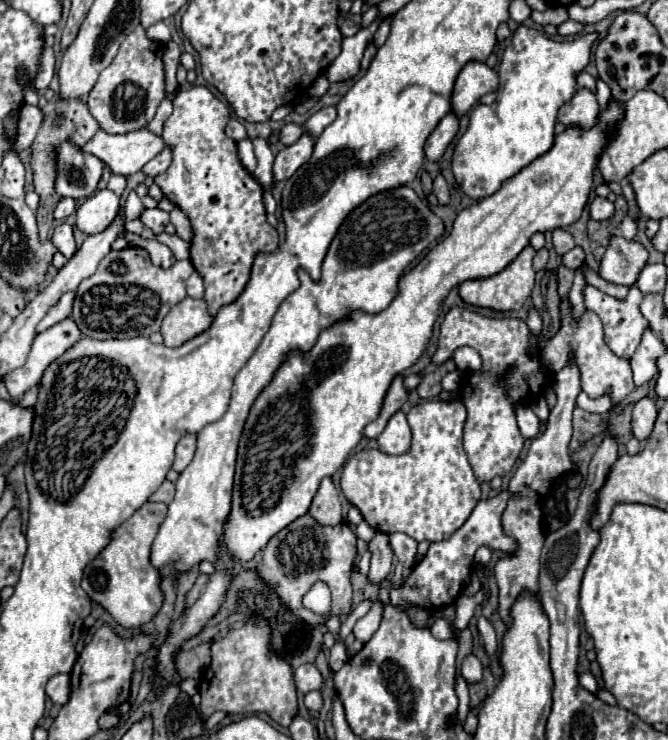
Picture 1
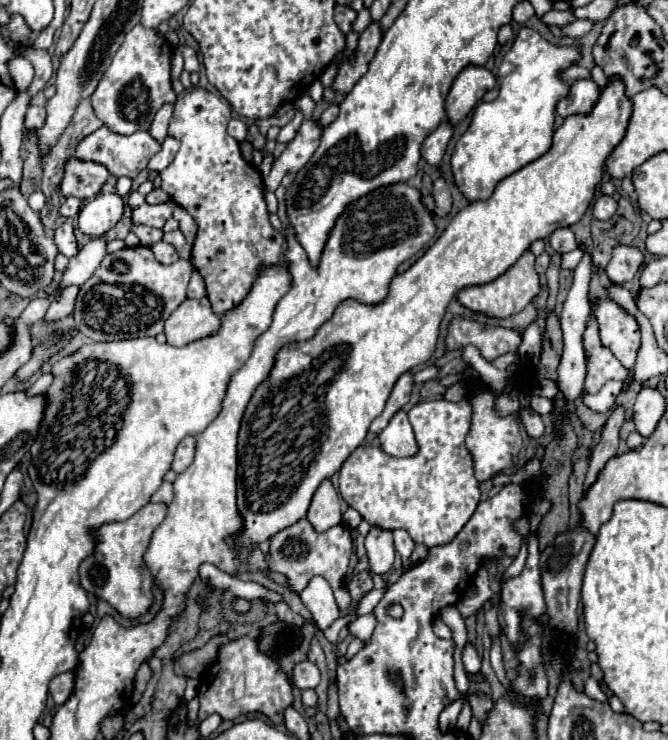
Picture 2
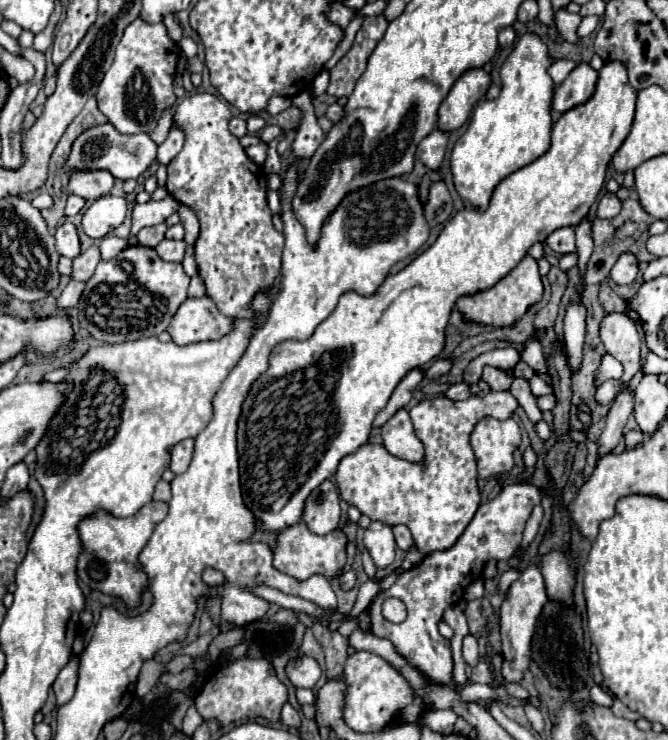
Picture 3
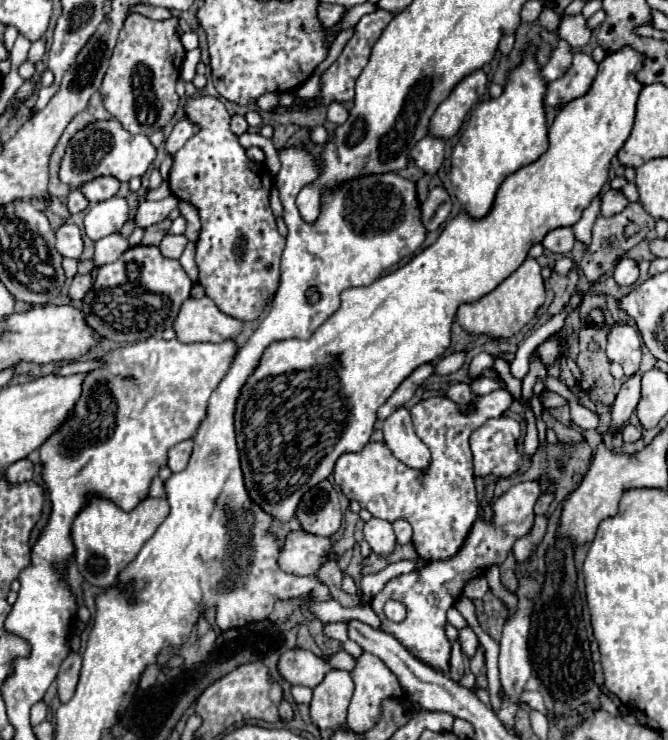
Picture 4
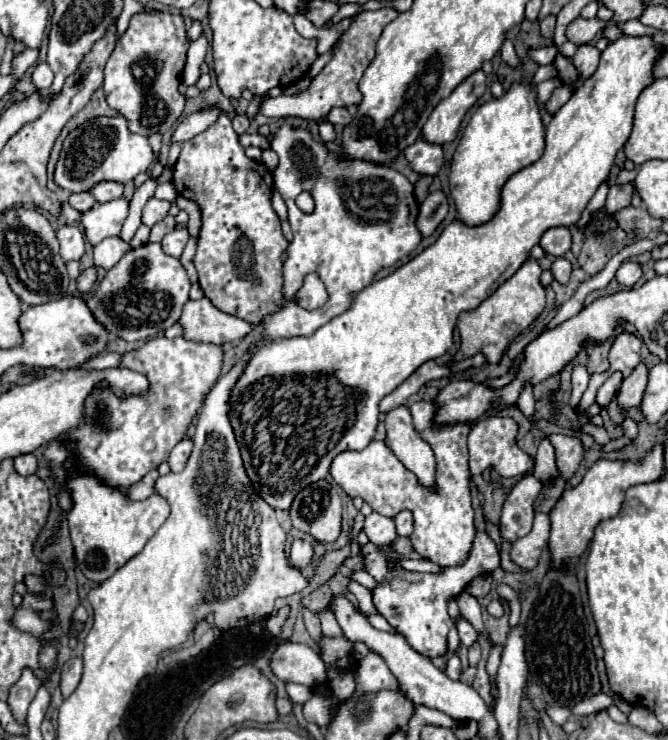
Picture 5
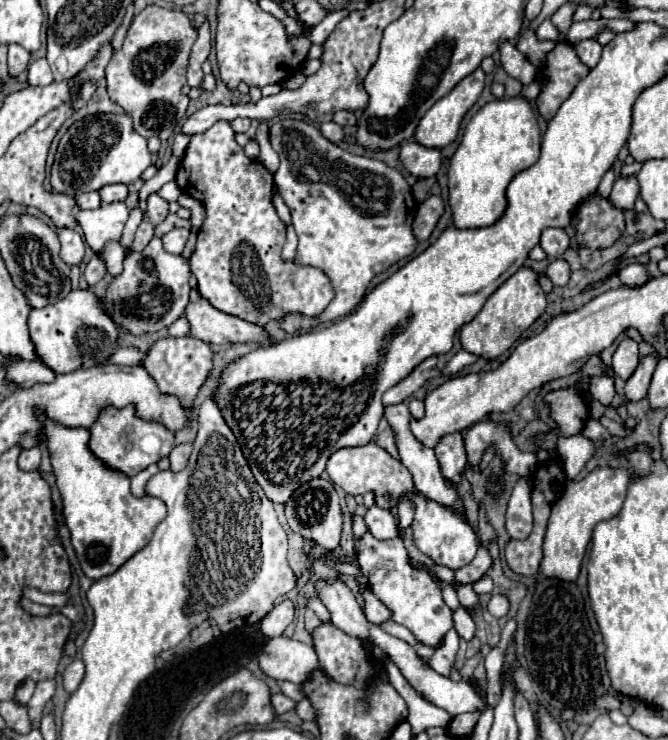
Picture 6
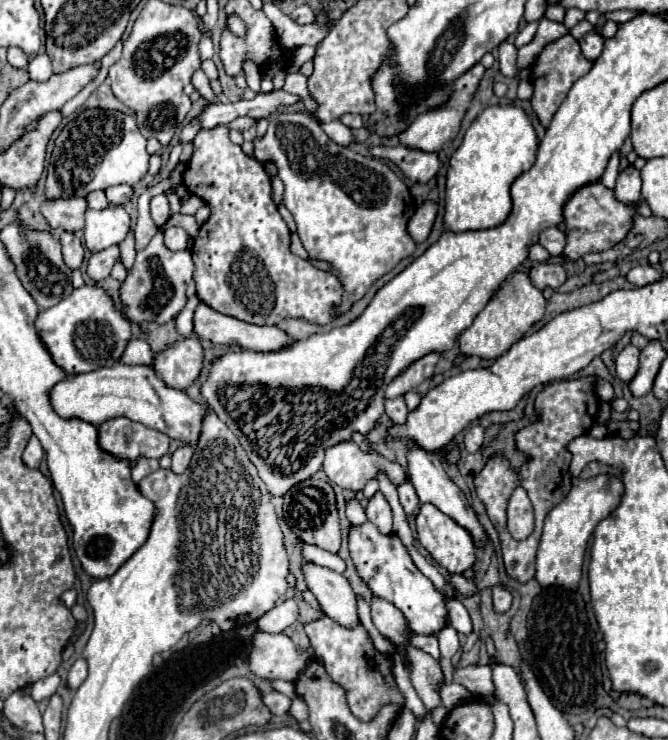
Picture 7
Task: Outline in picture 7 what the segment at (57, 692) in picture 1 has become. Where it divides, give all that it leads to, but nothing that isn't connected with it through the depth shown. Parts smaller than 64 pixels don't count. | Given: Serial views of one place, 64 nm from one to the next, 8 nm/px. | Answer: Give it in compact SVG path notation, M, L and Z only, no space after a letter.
M78 658L68 672L68 686L78 688L86 680L86 676L88 676L88 664L84 658Z

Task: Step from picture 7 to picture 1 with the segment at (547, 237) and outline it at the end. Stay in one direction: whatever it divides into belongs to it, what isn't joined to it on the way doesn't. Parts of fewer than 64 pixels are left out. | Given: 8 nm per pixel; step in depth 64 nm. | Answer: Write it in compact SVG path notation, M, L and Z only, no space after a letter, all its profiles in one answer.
M558 228L558 230L552 232L552 244L554 244L554 250L556 250L560 256L566 254L566 252L570 252L570 250L576 246L572 234L566 232L566 230L562 230L562 228Z

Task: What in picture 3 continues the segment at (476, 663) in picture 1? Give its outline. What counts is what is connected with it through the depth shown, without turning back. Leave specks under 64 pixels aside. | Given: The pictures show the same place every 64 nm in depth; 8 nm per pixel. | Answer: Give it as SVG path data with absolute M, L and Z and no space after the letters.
M472 634L464 636L462 650L464 650L464 660L466 660L466 664L474 666L474 664L478 662L478 640L476 640Z

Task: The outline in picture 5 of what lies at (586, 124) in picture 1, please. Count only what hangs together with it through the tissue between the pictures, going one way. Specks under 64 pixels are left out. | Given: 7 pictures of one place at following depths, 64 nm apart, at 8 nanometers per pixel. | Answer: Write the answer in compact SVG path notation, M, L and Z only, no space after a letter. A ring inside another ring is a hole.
M592 44L578 46L578 50L574 54L574 64L580 72L580 80L576 82L576 86L582 84L582 80L586 80L598 68L598 60L600 60L600 50L596 46L592 46ZM554 78L554 80L546 80L546 82L540 82L540 84L534 84L538 104L546 102L546 100L548 100L548 96L552 94L552 90L554 90L558 84L560 84L560 80L556 80L556 78Z

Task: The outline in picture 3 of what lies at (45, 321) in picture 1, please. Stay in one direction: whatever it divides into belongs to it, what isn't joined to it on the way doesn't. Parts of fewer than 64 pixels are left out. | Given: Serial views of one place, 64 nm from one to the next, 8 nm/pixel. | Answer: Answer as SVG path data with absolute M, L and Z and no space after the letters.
M70 280L70 284L64 288L64 292L60 294L58 298L58 306L60 308L70 308L70 306L76 306L80 296L82 296L82 290L84 290L84 282L78 282L78 280Z

